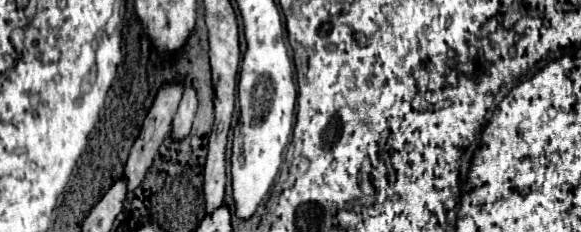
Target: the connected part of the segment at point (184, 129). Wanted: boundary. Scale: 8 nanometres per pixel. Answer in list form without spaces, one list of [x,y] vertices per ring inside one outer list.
[[[188,87],[184,91],[184,97],[180,101],[180,107],[178,107],[178,113],[174,117],[174,123],[172,123],[172,141],[180,141],[184,137],[190,135],[190,129],[192,129],[192,121],[194,121],[194,115],[196,115],[196,107],[198,107],[198,99],[196,99],[196,91],[192,87]]]

